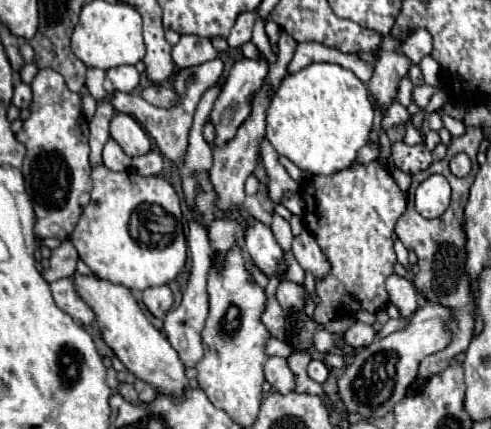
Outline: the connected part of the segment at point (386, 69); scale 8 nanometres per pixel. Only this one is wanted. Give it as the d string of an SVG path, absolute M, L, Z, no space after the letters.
M386 35L380 45L380 59L374 65L374 75L368 81L370 95L374 97L374 105L382 109L382 117L386 117L388 107L396 101L396 91L400 79L408 73L408 59L404 55L396 55L392 47L396 43L402 43L400 39L392 39L392 35Z

